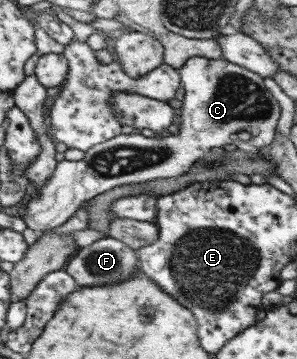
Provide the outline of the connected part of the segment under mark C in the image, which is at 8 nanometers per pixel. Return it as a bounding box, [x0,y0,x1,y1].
[22,56,281,234]

